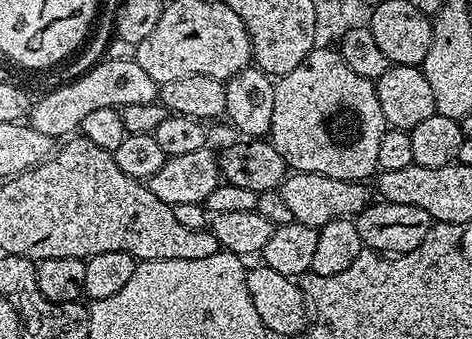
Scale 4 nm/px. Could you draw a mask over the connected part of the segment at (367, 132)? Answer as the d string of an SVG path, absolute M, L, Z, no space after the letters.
M317 46L309 51L307 57L302 62L294 65L294 69L290 69L285 75L281 75L275 80L272 88L272 120L269 123L267 134L270 136L270 142L274 145L274 149L278 149L278 153L282 153L285 164L292 171L309 171L310 173L318 173L326 177L334 177L335 179L360 181L366 178L364 176L368 174L371 176L377 170L378 141L380 140L381 133L386 129L386 124L382 117L382 107L378 105L376 97L376 86L373 80L354 73L354 69L350 69L350 65L346 65L346 61L342 61L339 50L332 49L332 51L327 51L326 48L319 47Z

